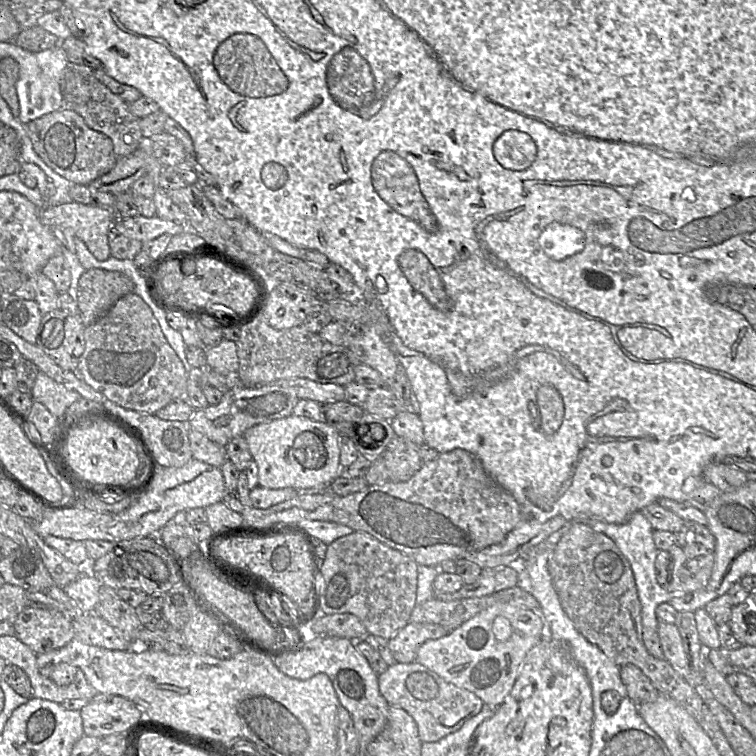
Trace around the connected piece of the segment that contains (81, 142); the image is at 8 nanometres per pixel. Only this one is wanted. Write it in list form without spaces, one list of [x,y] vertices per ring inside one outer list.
[[[73,110],[50,112],[25,125],[25,131],[39,157],[56,173],[74,184],[87,185],[109,172],[117,162],[112,140],[90,128]]]

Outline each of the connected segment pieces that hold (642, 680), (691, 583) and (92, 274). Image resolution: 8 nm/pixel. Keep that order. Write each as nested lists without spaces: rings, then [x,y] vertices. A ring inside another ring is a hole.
[[[633,664],[622,666],[620,675],[627,689],[627,697],[637,706],[655,701],[660,694],[642,670]]]
[[[684,521],[669,552],[673,559],[671,581],[667,588],[669,593],[691,593],[708,584],[715,563],[715,538],[706,526]]]
[[[101,268],[86,270],[78,281],[77,306],[85,327],[102,317],[124,295],[133,292],[134,283],[124,273]]]

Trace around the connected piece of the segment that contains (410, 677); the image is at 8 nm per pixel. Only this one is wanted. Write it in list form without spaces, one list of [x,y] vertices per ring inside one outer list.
[[[394,663],[378,675],[381,695],[389,706],[405,710],[416,722],[421,741],[436,742],[459,730],[483,708],[483,701],[463,688],[445,681],[420,663]]]

